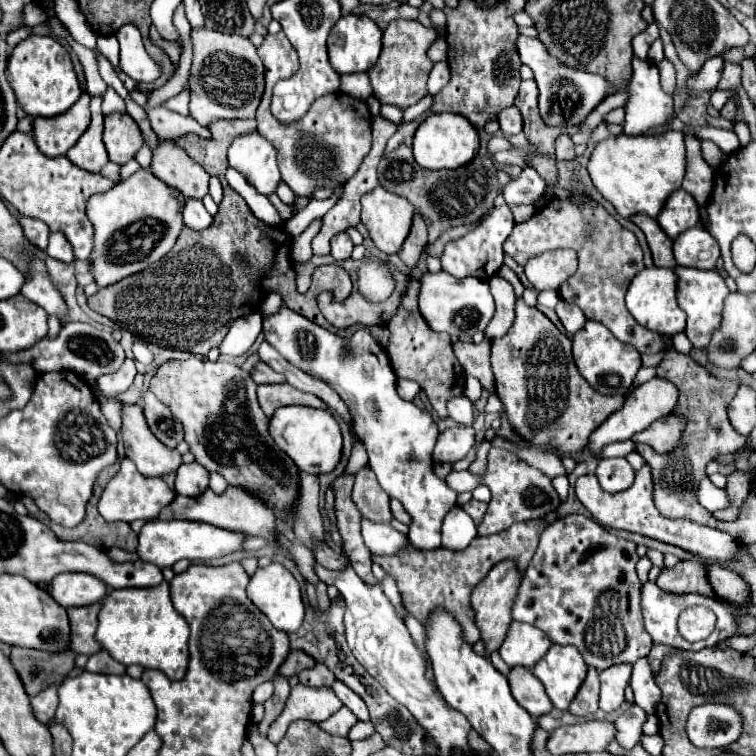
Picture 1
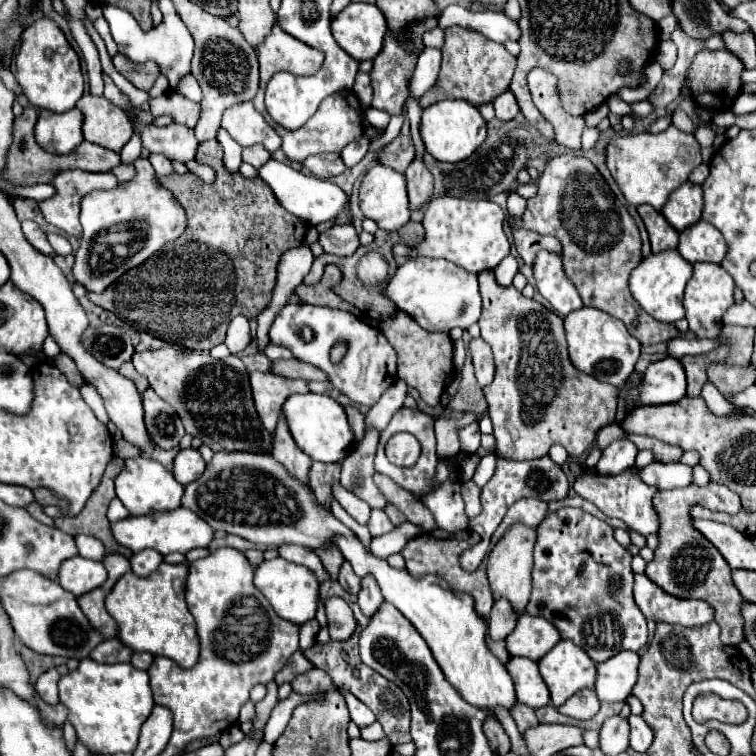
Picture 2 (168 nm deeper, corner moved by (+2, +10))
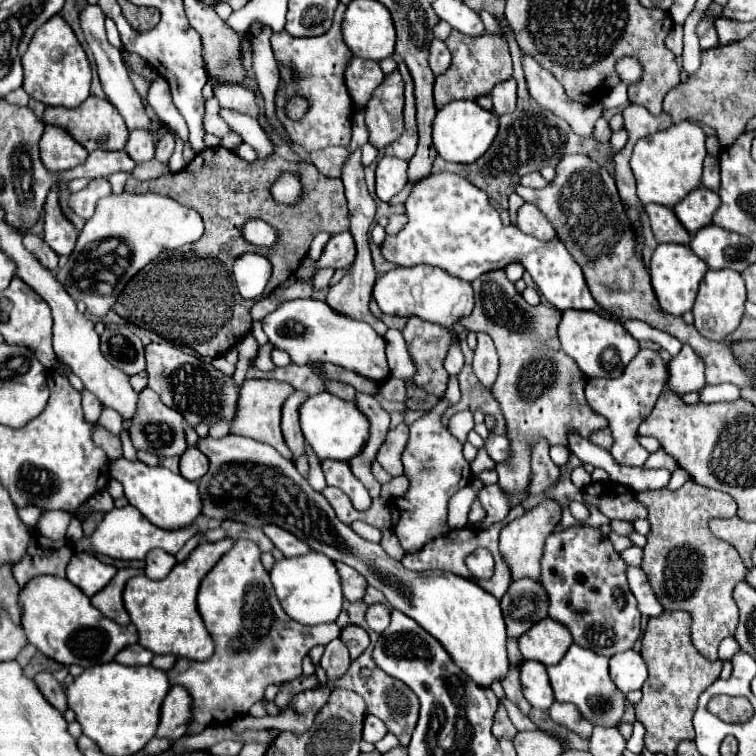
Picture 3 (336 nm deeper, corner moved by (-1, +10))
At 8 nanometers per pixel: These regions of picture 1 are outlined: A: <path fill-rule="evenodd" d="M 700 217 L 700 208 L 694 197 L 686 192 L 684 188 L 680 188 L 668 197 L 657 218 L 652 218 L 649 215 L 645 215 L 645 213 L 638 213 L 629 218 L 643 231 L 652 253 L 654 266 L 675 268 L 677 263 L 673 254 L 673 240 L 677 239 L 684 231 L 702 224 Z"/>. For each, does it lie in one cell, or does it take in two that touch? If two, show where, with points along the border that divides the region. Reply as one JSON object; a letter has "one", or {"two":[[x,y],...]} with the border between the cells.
{"A":{"two":[[656,218],[655,220],[659,226],[672,240]]}}

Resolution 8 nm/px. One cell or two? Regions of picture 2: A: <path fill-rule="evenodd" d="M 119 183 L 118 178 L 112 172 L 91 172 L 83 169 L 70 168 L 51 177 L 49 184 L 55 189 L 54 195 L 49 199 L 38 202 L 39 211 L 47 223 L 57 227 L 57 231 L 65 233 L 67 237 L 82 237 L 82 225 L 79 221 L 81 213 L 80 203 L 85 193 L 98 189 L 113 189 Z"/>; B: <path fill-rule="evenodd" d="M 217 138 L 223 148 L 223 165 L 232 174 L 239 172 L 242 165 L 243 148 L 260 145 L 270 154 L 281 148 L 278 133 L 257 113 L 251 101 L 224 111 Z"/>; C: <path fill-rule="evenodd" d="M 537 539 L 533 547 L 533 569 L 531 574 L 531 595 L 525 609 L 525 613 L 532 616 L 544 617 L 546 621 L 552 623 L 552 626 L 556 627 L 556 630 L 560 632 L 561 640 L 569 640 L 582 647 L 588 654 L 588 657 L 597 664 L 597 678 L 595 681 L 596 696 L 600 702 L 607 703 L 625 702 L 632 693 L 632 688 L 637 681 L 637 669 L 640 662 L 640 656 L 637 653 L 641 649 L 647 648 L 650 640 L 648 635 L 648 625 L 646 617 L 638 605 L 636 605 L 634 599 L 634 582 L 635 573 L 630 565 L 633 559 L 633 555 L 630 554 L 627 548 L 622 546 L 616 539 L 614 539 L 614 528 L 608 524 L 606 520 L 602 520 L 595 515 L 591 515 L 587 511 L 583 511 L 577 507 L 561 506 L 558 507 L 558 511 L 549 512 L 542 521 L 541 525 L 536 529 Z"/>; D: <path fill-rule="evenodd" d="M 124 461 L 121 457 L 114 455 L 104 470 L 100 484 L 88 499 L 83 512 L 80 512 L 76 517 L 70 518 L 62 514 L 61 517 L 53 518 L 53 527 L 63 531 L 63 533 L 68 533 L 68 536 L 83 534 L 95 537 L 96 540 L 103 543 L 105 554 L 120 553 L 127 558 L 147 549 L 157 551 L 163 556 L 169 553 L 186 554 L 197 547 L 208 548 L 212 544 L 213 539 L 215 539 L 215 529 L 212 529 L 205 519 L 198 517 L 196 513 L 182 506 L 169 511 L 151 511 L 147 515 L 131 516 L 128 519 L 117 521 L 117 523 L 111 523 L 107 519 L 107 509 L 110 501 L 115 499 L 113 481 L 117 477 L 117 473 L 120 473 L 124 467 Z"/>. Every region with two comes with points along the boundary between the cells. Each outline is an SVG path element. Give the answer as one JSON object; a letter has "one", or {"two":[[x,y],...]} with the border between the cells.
{"A":"one","B":{"two":[[220,126],[232,137],[243,147]]},"C":{"two":[[636,652],[624,649],[597,664]]},"D":{"two":[[111,523],[110,527],[113,536],[133,553]]}}

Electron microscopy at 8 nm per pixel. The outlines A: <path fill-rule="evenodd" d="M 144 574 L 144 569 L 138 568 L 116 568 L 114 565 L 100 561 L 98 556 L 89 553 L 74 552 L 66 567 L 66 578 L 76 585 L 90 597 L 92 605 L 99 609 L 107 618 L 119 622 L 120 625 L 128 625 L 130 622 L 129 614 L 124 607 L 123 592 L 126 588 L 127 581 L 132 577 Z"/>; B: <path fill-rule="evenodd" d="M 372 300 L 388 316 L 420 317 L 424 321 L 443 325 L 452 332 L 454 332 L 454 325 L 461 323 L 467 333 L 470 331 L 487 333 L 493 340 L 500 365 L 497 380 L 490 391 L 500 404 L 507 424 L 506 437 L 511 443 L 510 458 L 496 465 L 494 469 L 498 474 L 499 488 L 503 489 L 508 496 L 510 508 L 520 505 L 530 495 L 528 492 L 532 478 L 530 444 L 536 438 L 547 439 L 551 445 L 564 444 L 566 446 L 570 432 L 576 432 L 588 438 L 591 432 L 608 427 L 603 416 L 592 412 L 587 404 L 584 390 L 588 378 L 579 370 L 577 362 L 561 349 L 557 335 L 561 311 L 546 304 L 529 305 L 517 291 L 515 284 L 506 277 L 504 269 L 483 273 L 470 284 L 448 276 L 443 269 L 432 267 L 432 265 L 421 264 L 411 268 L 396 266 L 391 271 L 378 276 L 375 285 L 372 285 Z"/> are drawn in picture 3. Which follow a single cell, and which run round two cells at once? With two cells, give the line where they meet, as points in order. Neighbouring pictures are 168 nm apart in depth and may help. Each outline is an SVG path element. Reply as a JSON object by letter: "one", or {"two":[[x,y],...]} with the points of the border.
{"A":{"two":[[118,568],[107,584],[90,598]]},"B":{"two":[[470,284],[473,294],[472,309],[457,322]]}}

